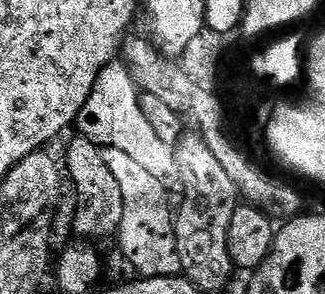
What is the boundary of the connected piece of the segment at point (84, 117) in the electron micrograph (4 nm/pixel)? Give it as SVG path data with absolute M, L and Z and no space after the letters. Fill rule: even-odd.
M114 60L108 67L104 67L88 103L84 103L76 122L77 132L101 148L116 147L124 151L145 170L156 175L156 178L170 183L173 177L179 176L175 146L162 143L156 132L152 131L151 124L140 109L139 94L139 87L132 79L130 68L121 60Z

